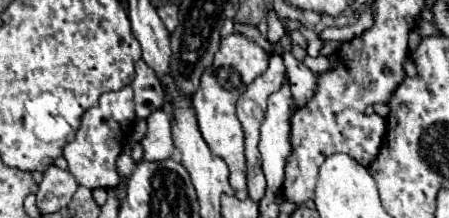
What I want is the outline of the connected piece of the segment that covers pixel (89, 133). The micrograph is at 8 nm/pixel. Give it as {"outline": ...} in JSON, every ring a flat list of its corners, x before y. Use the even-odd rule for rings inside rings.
{"outline":[[130,85,122,87,120,91,104,93,100,105,88,109,82,115,80,129,74,141,70,141,64,147,64,159,68,161,68,169,78,181,78,185,84,185,88,189,96,189,96,187,110,189,120,183,120,177,116,173,116,159,122,149,122,139,128,135,134,121,136,121,136,113,134,113,134,99,132,99]]}

